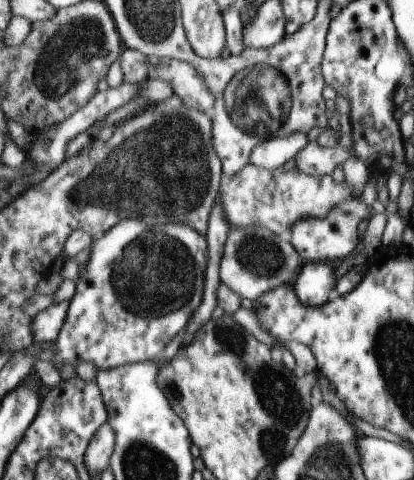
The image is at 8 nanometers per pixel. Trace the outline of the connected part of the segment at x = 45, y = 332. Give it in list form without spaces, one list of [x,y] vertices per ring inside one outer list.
[[[70,301],[52,303],[44,311],[34,317],[32,331],[36,343],[54,343],[58,339],[70,309]]]

